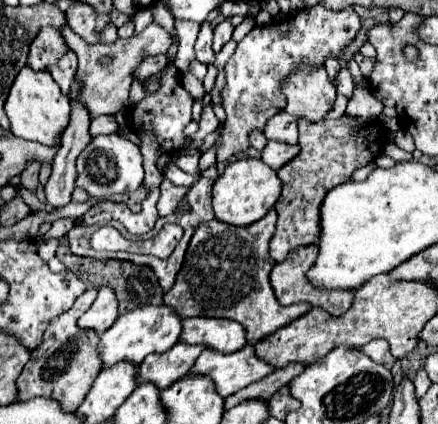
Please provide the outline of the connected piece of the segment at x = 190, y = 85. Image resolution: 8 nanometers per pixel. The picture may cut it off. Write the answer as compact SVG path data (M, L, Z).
M186 73L183 75L182 86L193 96L194 99L202 99L205 95L202 82L192 73Z

